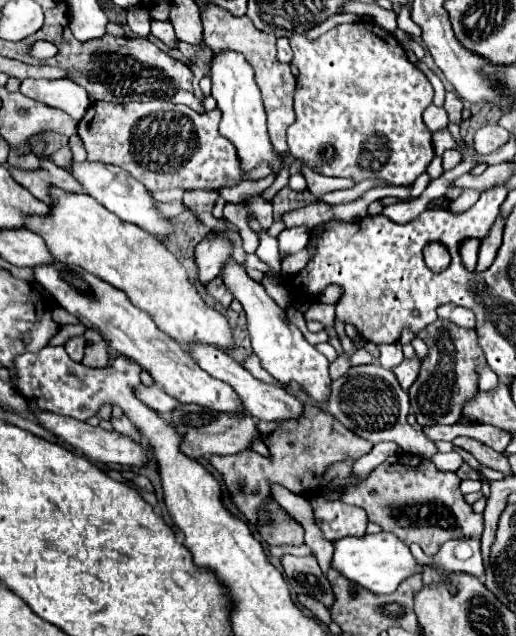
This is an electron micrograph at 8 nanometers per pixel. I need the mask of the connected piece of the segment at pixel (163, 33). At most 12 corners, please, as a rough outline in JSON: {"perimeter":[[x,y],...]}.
{"perimeter":[[151,20],[151,34],[175,46],[171,22]]}

